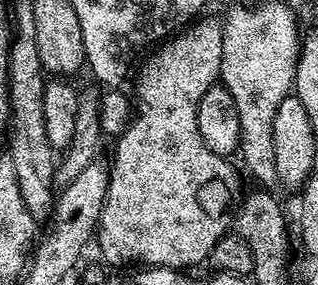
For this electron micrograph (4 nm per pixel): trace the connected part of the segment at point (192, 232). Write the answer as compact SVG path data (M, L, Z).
M197 18L184 30L165 39L147 56L149 59L141 67L139 64L135 76L137 99L136 103L134 99L134 114L115 140L116 148L110 162L110 185L100 214L100 226L94 236L95 242L100 242L105 264L132 263L128 265L192 269L188 267L211 256L216 243L225 238L233 226L234 212L242 195L240 179L228 164L229 160L206 145L198 129L200 98L211 87L217 86L222 65L221 20L204 18Z

